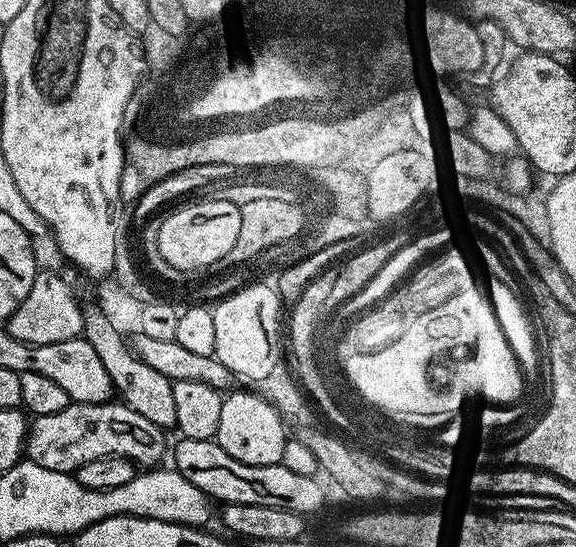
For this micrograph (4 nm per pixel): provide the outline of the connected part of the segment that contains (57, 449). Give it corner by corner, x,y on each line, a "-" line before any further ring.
122,402
104,404
72,403
57,414
45,414
30,421
25,445
26,459
45,466
45,470
74,474
85,462
97,462
97,458
120,456
132,460
137,466
155,466
160,463
167,448
164,429
153,426
141,418
137,410
129,410

